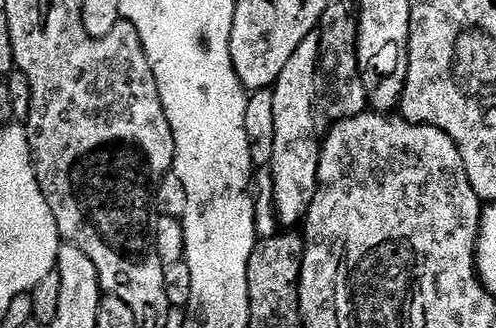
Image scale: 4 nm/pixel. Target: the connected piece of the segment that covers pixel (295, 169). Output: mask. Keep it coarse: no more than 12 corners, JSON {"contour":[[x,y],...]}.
{"contour":[[307,36],[272,87],[268,167],[283,227],[318,191],[322,39]]}

